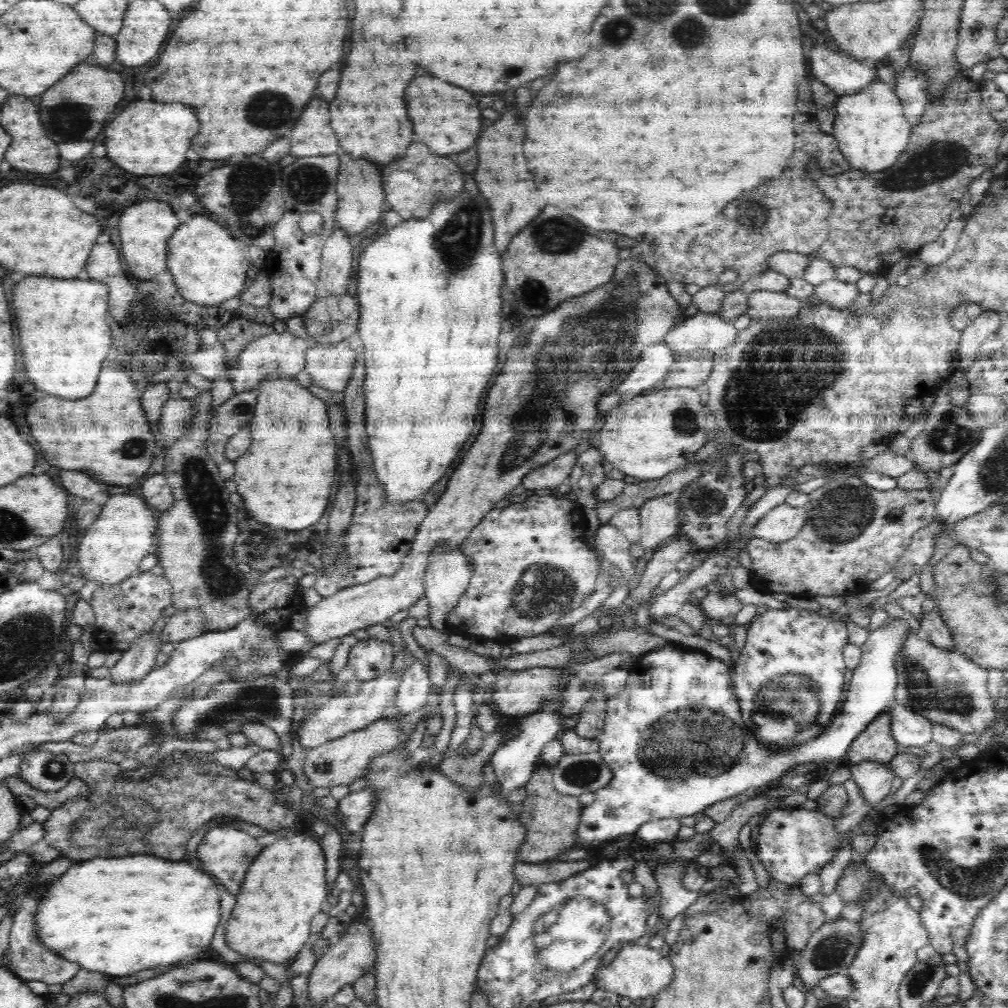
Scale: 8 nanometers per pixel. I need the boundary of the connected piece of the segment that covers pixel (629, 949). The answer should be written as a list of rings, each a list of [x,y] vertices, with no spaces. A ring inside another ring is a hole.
[[[624,946],[616,958],[610,964],[599,964],[597,971],[593,974],[597,988],[615,992],[620,997],[627,996],[631,1000],[643,999],[647,996],[656,996],[660,991],[672,982],[673,966],[669,957],[660,955],[660,950],[656,951],[645,946]]]

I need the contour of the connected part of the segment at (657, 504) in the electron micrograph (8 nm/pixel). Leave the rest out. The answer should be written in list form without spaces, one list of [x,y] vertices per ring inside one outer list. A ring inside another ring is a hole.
[[[681,491],[655,495],[639,506],[641,520],[639,543],[646,551],[657,550],[679,535],[679,528],[683,523],[678,499]]]

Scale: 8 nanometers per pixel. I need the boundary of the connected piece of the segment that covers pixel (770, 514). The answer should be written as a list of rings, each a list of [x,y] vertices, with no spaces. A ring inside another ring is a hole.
[[[780,503],[772,507],[754,526],[752,533],[756,537],[779,543],[794,538],[802,530],[808,513],[805,507]]]

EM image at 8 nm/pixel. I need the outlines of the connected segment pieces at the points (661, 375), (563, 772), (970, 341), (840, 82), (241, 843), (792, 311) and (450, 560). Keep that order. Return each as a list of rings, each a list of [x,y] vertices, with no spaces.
[[[664,342],[645,347],[636,366],[617,386],[616,392],[623,396],[650,392],[664,380],[675,360],[676,357]]]
[[[592,752],[590,754],[565,754],[562,756],[558,766],[552,768],[553,785],[555,789],[562,794],[580,796],[584,792],[595,792],[599,788],[604,788],[613,777],[610,767],[603,762],[599,753]]]
[[[985,311],[980,314],[969,326],[966,326],[961,334],[959,342],[959,356],[961,363],[959,368],[961,371],[967,371],[974,360],[978,358],[980,344],[988,338],[991,333],[996,333],[1004,316],[1000,313]]]
[[[820,44],[810,50],[810,76],[828,84],[834,93],[851,95],[876,79],[877,66],[854,60]]]
[[[232,825],[216,826],[207,831],[198,845],[196,860],[199,860],[206,874],[214,876],[216,881],[225,886],[230,894],[237,897],[241,892],[241,886],[248,867],[253,859],[256,858],[256,855],[260,854],[261,846],[263,847],[256,838],[237,827]]]
[[[757,290],[747,293],[747,313],[753,319],[778,319],[795,317],[805,302],[787,292]]]
[[[444,539],[440,543],[434,543],[433,549],[429,552],[428,566],[424,573],[425,596],[430,601],[430,617],[428,619],[432,623],[432,628],[442,631],[447,637],[449,635],[446,628],[454,621],[453,608],[456,607],[461,594],[464,594],[467,589],[474,572],[475,565],[460,544],[452,547]]]

